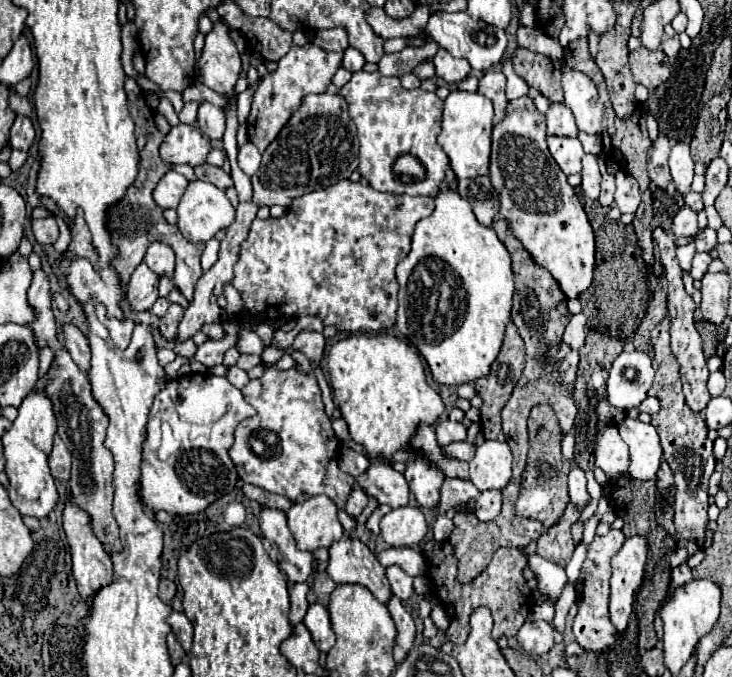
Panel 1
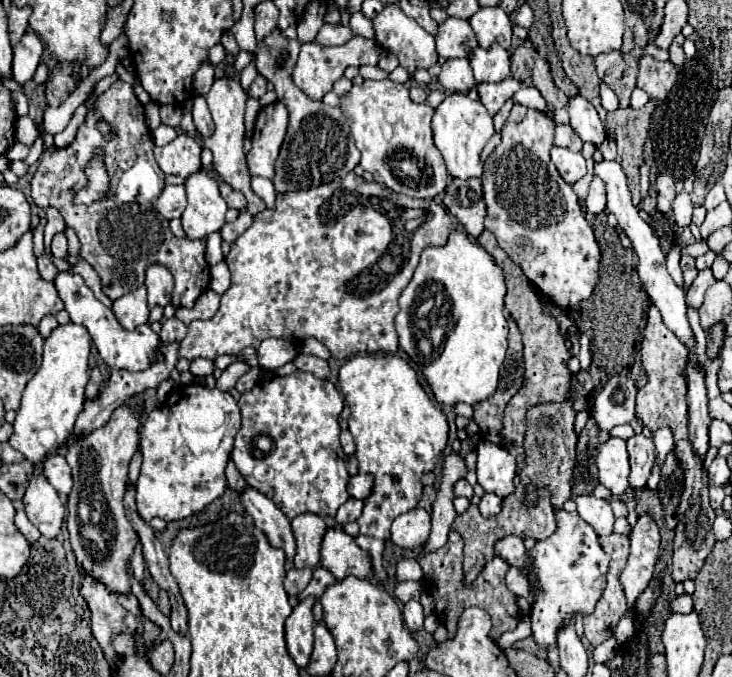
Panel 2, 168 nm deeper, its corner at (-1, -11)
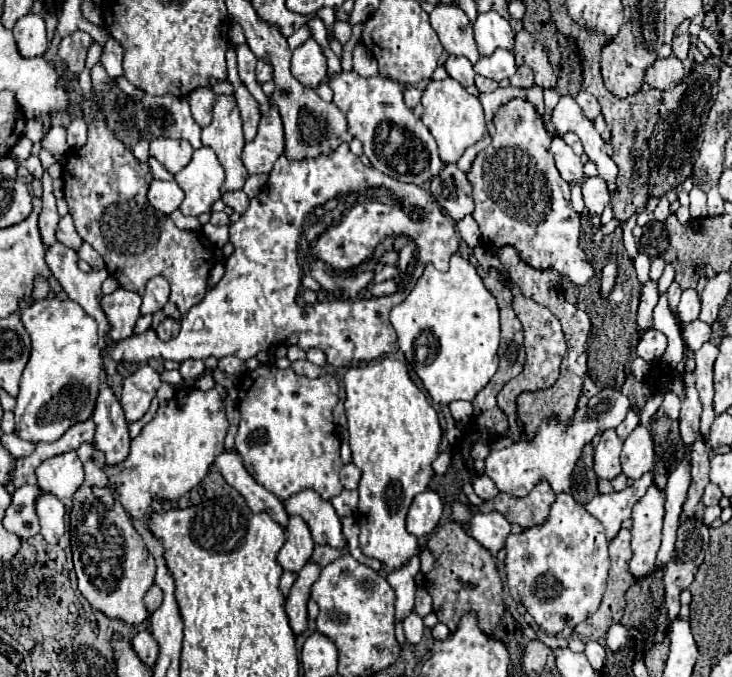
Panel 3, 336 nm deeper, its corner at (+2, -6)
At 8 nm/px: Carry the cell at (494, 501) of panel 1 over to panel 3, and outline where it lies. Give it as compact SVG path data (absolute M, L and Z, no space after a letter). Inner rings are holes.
M479 476L479 478L475 478L473 488L475 488L475 492L477 492L477 496L479 496L481 500L493 500L493 498L499 494L497 486L495 486L493 480L487 478L487 476Z

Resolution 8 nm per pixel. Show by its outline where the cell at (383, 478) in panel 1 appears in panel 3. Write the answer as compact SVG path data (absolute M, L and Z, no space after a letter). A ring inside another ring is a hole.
M353 462L345 464L341 468L341 484L343 484L343 488L355 490L359 486L359 480L361 480L361 470Z

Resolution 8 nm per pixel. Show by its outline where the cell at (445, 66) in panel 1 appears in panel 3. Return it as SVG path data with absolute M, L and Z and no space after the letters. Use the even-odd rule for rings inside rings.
M449 56L447 62L445 62L445 70L447 74L457 80L463 88L471 86L473 84L473 78L475 78L475 72L473 72L473 64L465 58L465 56Z

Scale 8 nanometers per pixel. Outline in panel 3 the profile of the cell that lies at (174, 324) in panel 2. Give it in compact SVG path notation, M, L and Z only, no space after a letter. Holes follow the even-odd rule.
M165 318L165 320L159 324L159 328L157 328L157 336L159 336L161 340L169 340L169 338L173 338L173 336L177 336L177 334L179 334L179 322L173 320L173 318Z

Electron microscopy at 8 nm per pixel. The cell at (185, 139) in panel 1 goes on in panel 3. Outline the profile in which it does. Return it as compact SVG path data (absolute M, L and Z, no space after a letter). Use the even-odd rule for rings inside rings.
M153 138L149 154L157 158L171 174L177 174L189 164L193 148L185 140L175 138Z

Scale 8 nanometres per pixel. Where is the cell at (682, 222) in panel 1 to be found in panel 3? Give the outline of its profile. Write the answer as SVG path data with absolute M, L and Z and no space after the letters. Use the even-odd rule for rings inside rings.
M695 186L689 192L689 198L691 198L691 206L689 206L691 216L693 218L707 218L707 196L705 196L705 192Z

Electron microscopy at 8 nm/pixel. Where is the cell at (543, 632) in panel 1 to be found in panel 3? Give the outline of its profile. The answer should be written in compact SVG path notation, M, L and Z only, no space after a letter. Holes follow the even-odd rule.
M571 494L557 496L545 524L523 530L521 534L511 534L507 538L505 552L507 552L505 574L507 574L509 592L515 598L515 602L523 604L525 610L533 616L539 630L547 634L561 634L565 626L575 628L579 622L587 620L599 608L609 570L607 538L601 522L593 518L579 502L575 502Z

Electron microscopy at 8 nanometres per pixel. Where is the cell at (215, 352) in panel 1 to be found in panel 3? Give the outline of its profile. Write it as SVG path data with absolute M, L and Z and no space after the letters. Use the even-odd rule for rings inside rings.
M185 360L181 362L181 368L179 368L183 378L197 378L199 374L203 374L203 370L205 370L205 364L201 360Z

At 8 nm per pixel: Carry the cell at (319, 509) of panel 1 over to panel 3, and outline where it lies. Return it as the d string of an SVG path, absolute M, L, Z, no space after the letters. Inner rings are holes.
M291 516L289 528L287 528L287 542L277 554L277 562L283 566L283 570L299 572L301 566L309 562L313 554L313 546L315 544L313 544L313 538L305 520L301 516Z

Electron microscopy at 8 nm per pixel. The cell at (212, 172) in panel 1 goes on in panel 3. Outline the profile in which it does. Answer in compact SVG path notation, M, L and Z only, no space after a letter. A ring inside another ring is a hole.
M243 190L225 192L225 194L221 196L221 200L225 202L225 206L231 206L237 214L243 214L243 212L247 210L247 206L249 206L249 198L247 198L247 194L245 194Z

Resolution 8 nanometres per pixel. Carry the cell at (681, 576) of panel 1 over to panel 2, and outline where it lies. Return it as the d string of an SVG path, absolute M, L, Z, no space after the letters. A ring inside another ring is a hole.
M684 593L682 597L676 597L676 599L672 599L672 603L670 603L670 611L680 611L680 613L692 613L694 611L694 603L692 603L692 599Z

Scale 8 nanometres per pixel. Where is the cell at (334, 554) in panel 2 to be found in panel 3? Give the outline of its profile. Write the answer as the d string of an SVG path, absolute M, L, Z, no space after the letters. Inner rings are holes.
M313 490L299 492L287 498L283 504L291 516L299 514L307 522L317 546L333 546L337 550L343 550L347 546L341 520L335 514L331 502L321 500Z

